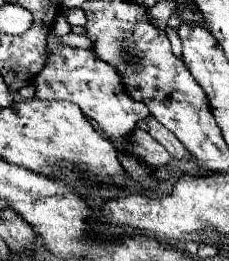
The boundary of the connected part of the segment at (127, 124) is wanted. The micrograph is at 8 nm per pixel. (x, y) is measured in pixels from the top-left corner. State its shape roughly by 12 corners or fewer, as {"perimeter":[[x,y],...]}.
{"perimeter":[[53,34],[37,98],[75,102],[115,144],[151,116],[117,70]]}

